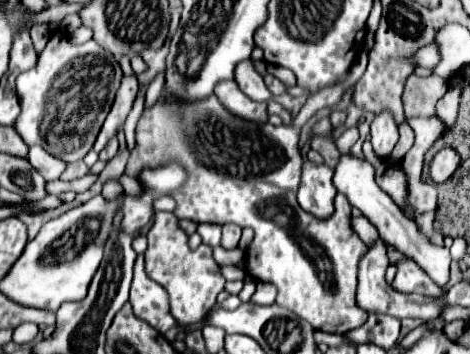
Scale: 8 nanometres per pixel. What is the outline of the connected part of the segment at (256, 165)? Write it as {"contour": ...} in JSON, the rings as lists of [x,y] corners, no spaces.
{"contour":[[[359,53],[361,61],[357,59],[355,65],[349,71],[349,77],[333,87],[321,89],[319,93],[311,95],[303,107],[303,111],[293,119],[291,125],[259,125],[249,123],[239,117],[233,117],[225,111],[225,107],[217,101],[217,97],[209,97],[207,101],[201,101],[199,105],[165,105],[165,101],[157,101],[151,109],[143,111],[139,123],[137,123],[137,145],[131,151],[129,163],[125,173],[131,177],[139,173],[143,167],[159,165],[167,159],[179,159],[187,171],[189,179],[187,183],[171,193],[171,197],[177,201],[175,215],[179,219],[191,219],[195,223],[213,221],[213,209],[223,209],[223,221],[237,223],[241,227],[251,227],[255,231],[255,265],[245,265],[247,273],[263,283],[273,283],[277,287],[277,299],[275,303],[279,307],[291,309],[299,317],[303,317],[307,323],[311,323],[319,331],[337,333],[343,335],[367,321],[367,313],[357,307],[355,303],[355,291],[357,291],[357,271],[359,261],[363,259],[363,253],[367,253],[367,245],[359,239],[359,235],[351,227],[351,203],[344,194],[337,193],[335,198],[335,211],[327,219],[319,219],[307,211],[301,209],[301,205],[295,199],[299,177],[301,177],[301,155],[299,155],[299,133],[301,127],[323,107],[337,105],[343,95],[355,85],[355,81],[365,73],[367,67],[367,53]]]}

